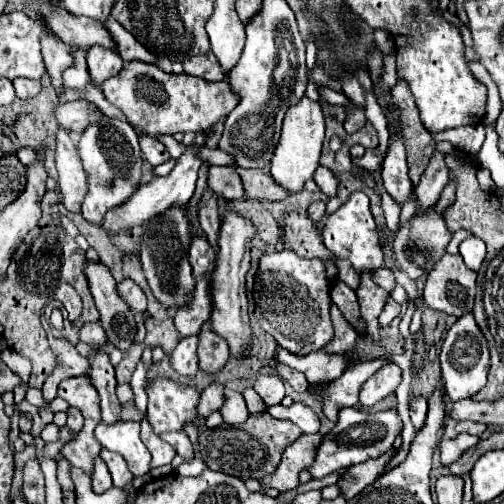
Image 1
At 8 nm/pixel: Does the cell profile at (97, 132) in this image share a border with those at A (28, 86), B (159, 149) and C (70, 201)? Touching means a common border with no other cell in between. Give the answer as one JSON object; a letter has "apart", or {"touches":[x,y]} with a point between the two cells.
{"A":"apart","B":{"touches":[140,149]},"C":{"touches":[85,174]}}

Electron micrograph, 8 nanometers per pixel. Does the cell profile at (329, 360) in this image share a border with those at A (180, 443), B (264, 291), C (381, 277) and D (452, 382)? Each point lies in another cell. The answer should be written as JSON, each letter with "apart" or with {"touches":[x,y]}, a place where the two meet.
{"A":"apart","B":{"touches":[297,353]},"C":"apart","D":"apart"}

